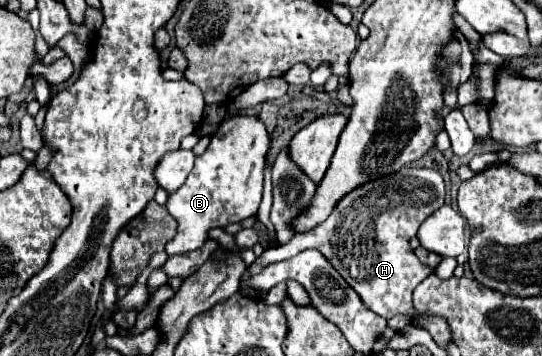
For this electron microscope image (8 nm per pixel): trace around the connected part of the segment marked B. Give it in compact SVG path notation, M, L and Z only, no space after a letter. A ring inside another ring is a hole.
M233 115L233 117L223 119L219 131L211 137L211 143L205 149L205 153L195 159L195 167L189 173L181 191L175 191L173 197L169 197L169 201L167 201L167 209L179 225L175 239L165 245L167 255L195 251L209 239L209 235L207 235L209 229L213 229L213 227L223 229L231 223L239 223L247 217L257 215L257 209L261 203L261 193L263 193L263 167L265 167L267 149L269 149L269 135L265 131L265 125L257 117Z

